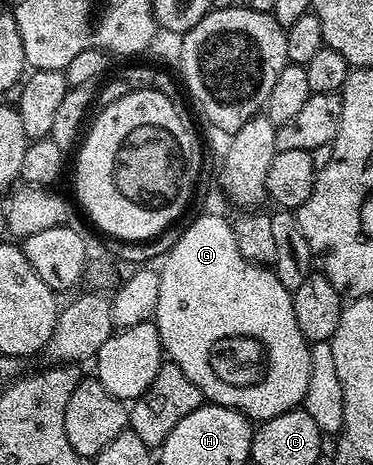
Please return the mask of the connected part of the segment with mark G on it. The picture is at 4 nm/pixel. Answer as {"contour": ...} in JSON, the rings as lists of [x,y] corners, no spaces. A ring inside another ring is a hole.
{"contour":[[[199,214],[190,222],[160,263],[160,301],[156,301],[152,322],[158,327],[165,358],[184,369],[184,374],[200,389],[203,400],[232,407],[251,421],[295,410],[306,398],[312,365],[311,344],[300,333],[300,325],[296,325],[293,294],[280,285],[280,277],[269,266],[249,263],[244,253],[236,249],[229,218],[206,214]]]}

